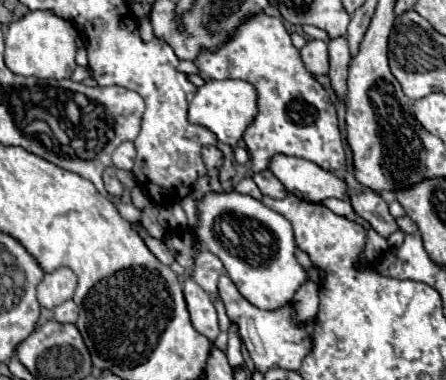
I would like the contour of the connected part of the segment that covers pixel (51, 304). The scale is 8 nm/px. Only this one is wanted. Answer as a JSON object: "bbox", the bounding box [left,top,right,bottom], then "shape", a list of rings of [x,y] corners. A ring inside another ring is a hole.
{"bbox":[38,268,76,308],"shape":[[[58,268],[52,274],[46,274],[38,284],[38,302],[42,308],[56,308],[58,304],[72,298],[76,290],[76,276],[70,268]]]}

